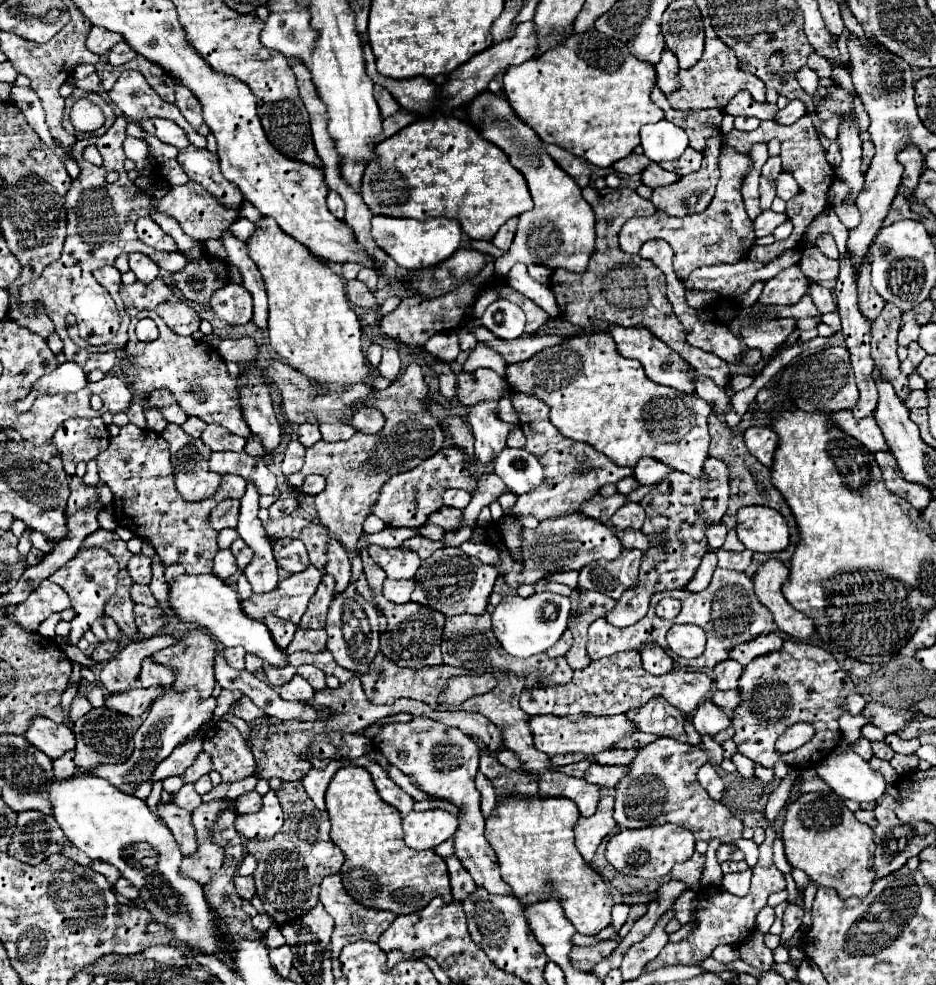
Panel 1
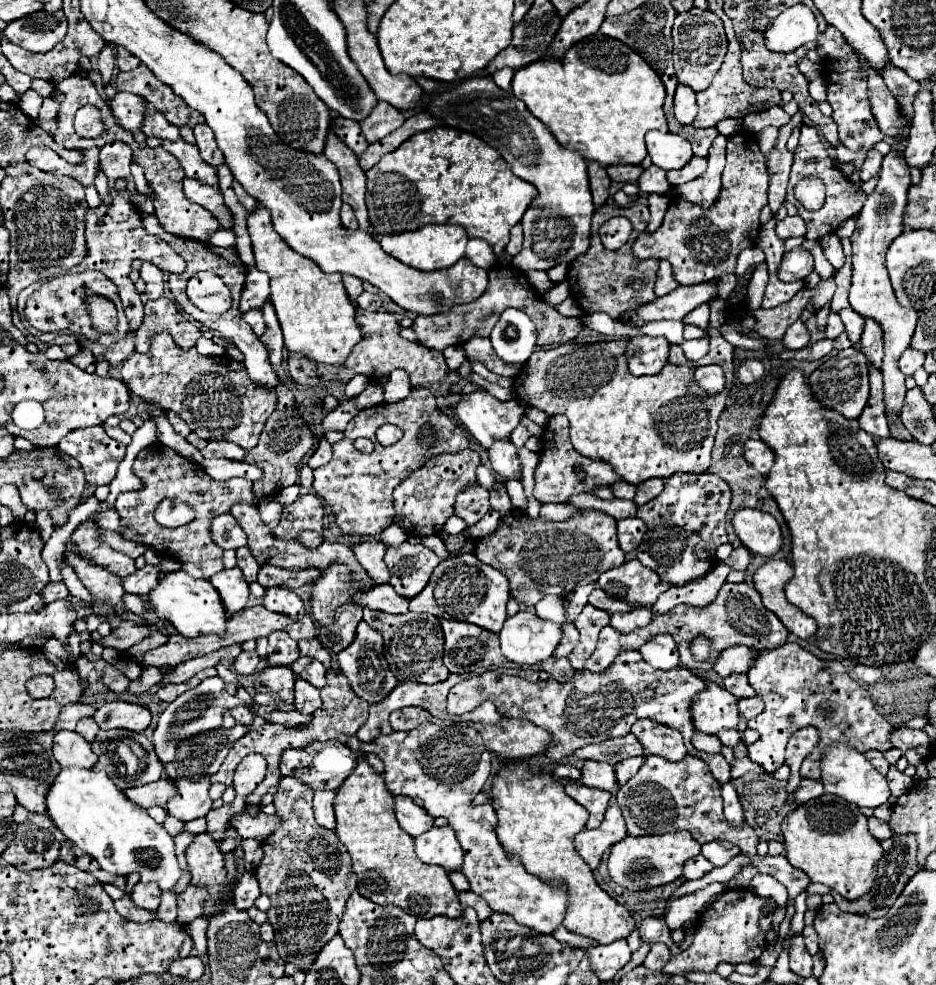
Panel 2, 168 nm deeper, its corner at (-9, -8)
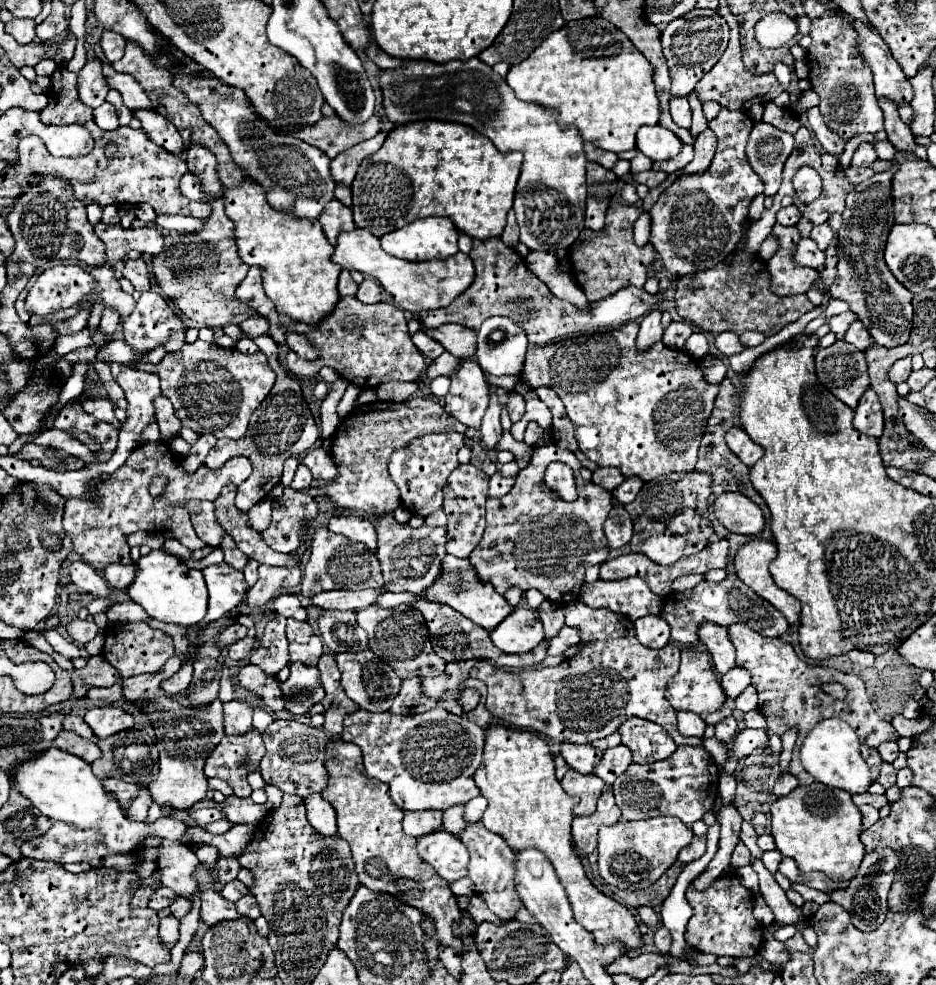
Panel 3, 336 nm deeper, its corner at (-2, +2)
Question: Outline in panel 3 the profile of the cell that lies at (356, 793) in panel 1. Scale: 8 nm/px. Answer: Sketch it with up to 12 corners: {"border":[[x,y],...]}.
{"border":[[328,742],[322,798],[360,884],[434,922],[424,940],[460,954],[456,896],[402,832],[404,810],[368,778],[358,746]]}

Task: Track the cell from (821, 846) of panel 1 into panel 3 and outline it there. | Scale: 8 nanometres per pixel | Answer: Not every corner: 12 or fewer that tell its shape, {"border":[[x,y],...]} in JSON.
{"border":[[798,786],[770,806],[776,848],[802,872],[860,868],[860,810],[846,790]]}

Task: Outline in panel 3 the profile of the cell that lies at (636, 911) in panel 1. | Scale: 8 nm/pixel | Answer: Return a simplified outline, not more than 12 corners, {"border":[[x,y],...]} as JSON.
{"border":[[638,908],[638,916],[648,928],[658,926],[658,916],[652,908]]}

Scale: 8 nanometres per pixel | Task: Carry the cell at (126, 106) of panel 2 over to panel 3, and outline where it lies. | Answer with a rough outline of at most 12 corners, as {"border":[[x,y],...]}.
{"border":[[110,102],[94,110],[94,122],[102,130],[118,128],[118,116]]}

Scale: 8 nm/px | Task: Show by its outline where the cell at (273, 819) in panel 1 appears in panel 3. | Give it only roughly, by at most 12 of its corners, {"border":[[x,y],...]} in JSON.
{"border":[[228,796],[222,812],[232,824],[258,824],[268,814],[251,798]]}

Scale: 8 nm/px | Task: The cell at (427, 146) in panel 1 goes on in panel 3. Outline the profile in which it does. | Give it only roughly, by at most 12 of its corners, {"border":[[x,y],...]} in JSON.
{"border":[[456,122],[394,126],[352,182],[356,228],[506,226],[522,154]]}

